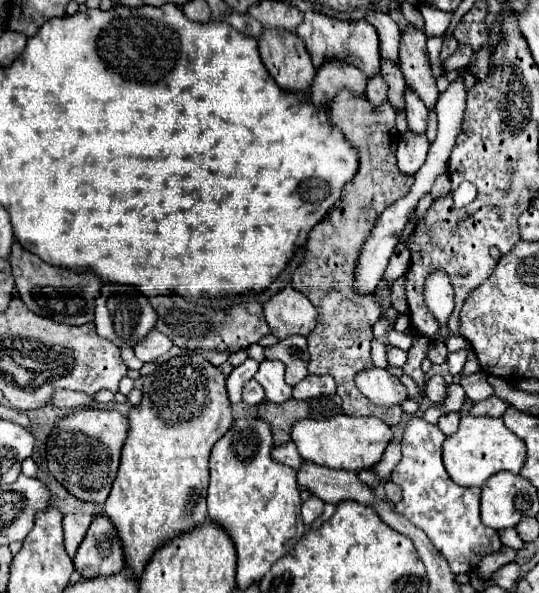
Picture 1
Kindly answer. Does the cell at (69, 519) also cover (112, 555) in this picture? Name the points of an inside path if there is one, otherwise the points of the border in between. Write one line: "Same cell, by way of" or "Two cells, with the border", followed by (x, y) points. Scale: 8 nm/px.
Two cells, with the border (73, 559), (95, 517)

